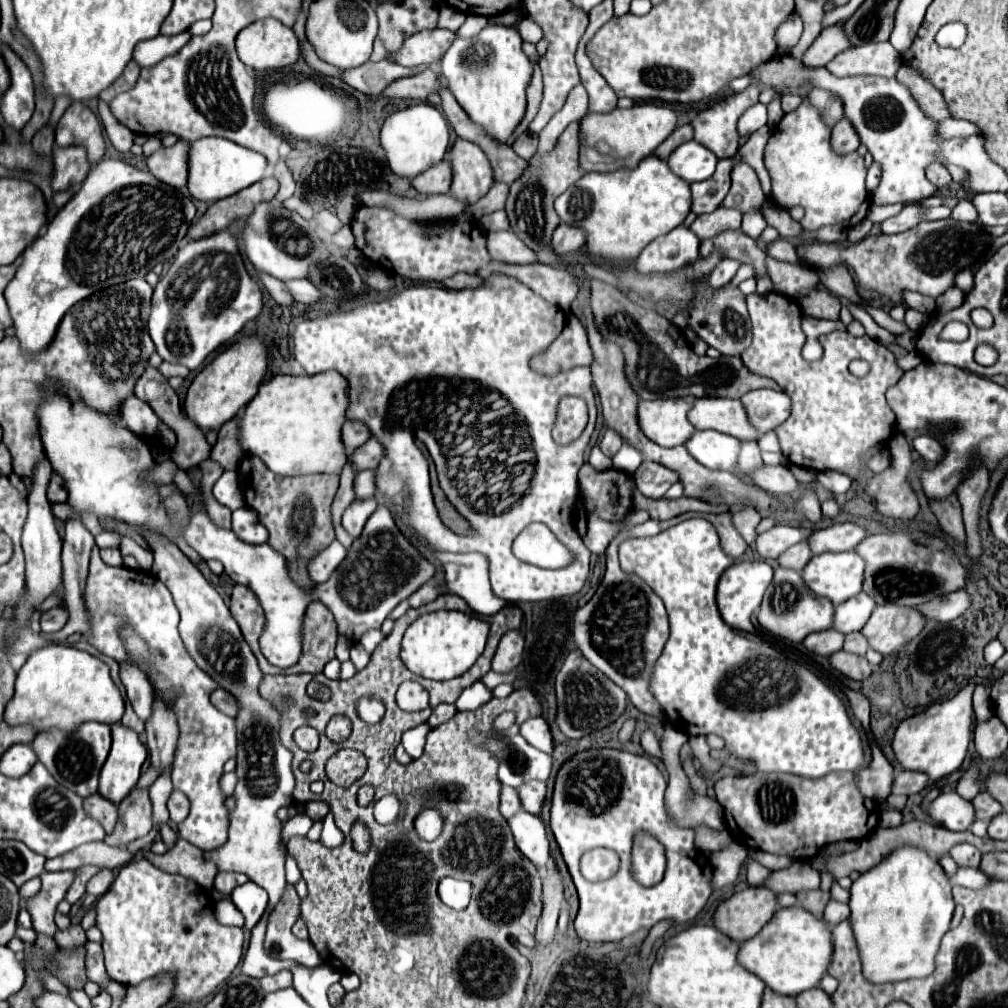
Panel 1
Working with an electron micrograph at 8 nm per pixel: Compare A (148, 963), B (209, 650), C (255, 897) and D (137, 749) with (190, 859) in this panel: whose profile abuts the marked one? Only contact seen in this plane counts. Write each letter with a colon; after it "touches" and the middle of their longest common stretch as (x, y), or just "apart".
A: touches (175, 873)
B: touches (209, 861)
C: apart
D: apart

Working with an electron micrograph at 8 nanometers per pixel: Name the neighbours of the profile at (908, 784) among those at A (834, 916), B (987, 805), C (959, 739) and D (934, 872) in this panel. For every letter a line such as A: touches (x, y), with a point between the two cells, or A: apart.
A: apart
B: apart
C: touches (917, 770)
D: apart

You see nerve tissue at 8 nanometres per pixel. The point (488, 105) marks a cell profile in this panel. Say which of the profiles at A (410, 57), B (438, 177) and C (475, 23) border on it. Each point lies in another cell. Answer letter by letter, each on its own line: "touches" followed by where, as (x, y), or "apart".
A: touches (446, 51)
B: apart
C: touches (473, 36)

